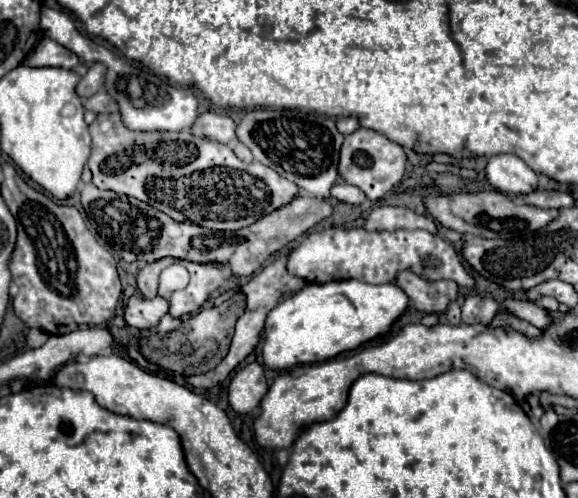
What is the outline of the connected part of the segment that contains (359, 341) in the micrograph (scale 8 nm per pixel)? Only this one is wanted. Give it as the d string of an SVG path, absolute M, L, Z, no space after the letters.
M356 279L330 281L324 285L306 285L302 291L280 301L266 319L264 365L276 371L298 363L320 363L334 359L344 351L384 337L408 309L408 295L396 283L370 285Z

